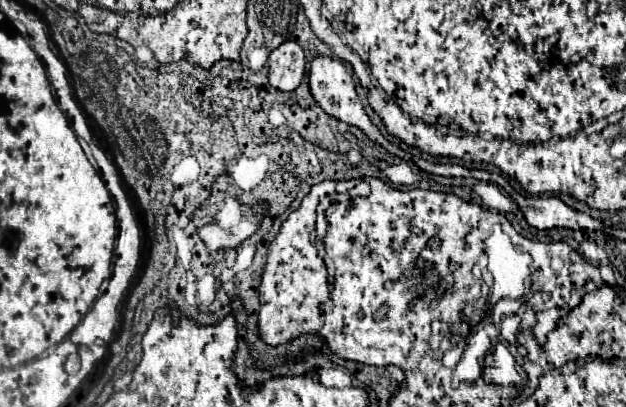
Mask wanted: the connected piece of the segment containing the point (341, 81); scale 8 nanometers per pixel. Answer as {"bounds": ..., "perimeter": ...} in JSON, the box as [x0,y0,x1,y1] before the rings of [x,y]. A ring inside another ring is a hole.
{"bounds":[309,57,391,153],"perimeter":[[[317,57],[317,59],[313,59],[309,73],[311,73],[311,75],[309,75],[311,95],[313,95],[313,99],[319,103],[319,107],[321,107],[327,115],[331,115],[331,117],[335,117],[335,119],[339,119],[339,121],[343,121],[343,123],[349,123],[349,125],[359,127],[371,141],[379,143],[381,147],[385,147],[385,149],[391,153],[391,143],[381,135],[381,131],[379,131],[379,129],[371,123],[371,119],[367,117],[367,113],[365,113],[365,109],[363,109],[363,105],[361,105],[361,99],[359,99],[359,95],[357,95],[357,91],[355,91],[353,77],[349,75],[349,71],[345,69],[345,65],[343,65],[339,59],[333,59],[333,57]]]}

